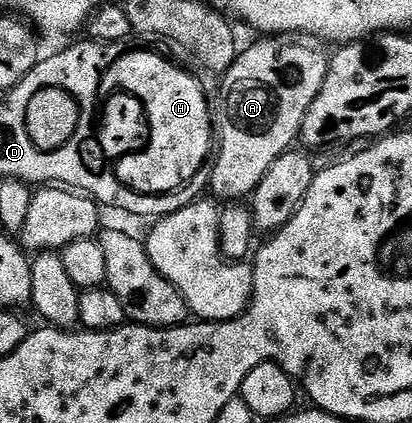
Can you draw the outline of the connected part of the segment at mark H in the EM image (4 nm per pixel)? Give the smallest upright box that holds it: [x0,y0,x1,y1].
[100,51,213,196]

